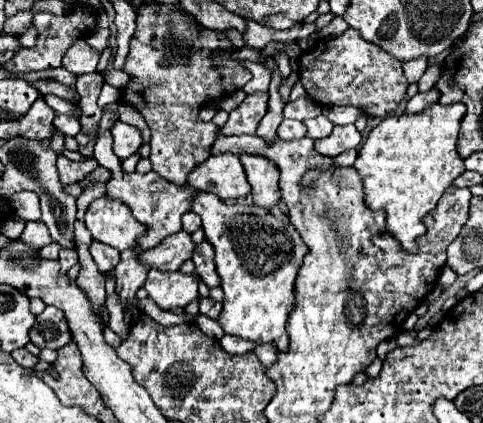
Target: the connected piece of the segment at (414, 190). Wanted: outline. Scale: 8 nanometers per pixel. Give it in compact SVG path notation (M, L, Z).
M431 104L417 116L387 116L377 124L365 144L359 150L359 156L353 164L353 168L359 172L363 180L363 194L365 194L365 204L371 210L383 210L385 212L385 222L387 230L393 234L393 238L403 246L405 252L417 252L417 238L425 234L425 216L437 208L439 198L443 192L451 186L455 176L465 172L463 160L457 156L457 132L459 132L459 122L465 114L463 104Z

